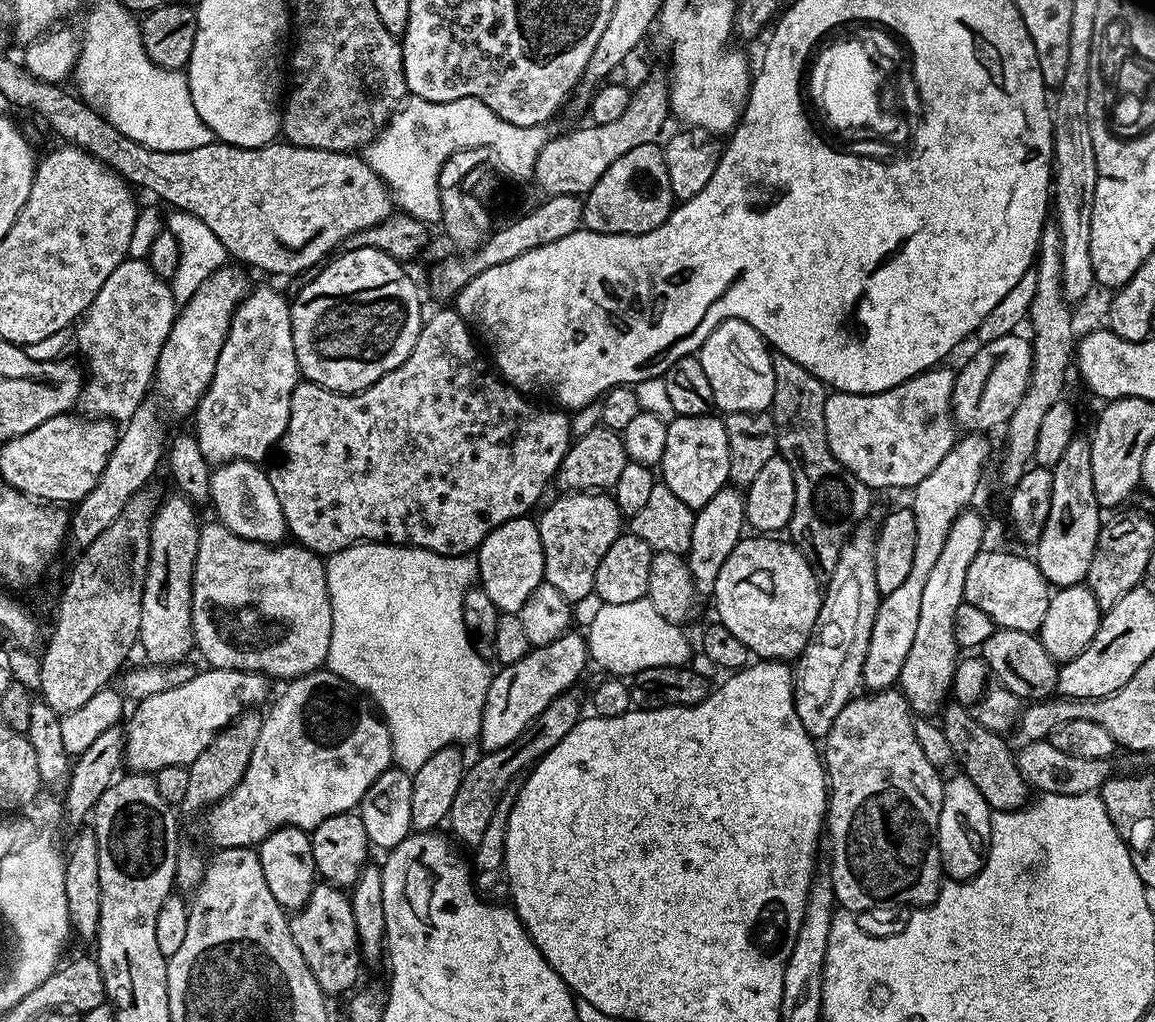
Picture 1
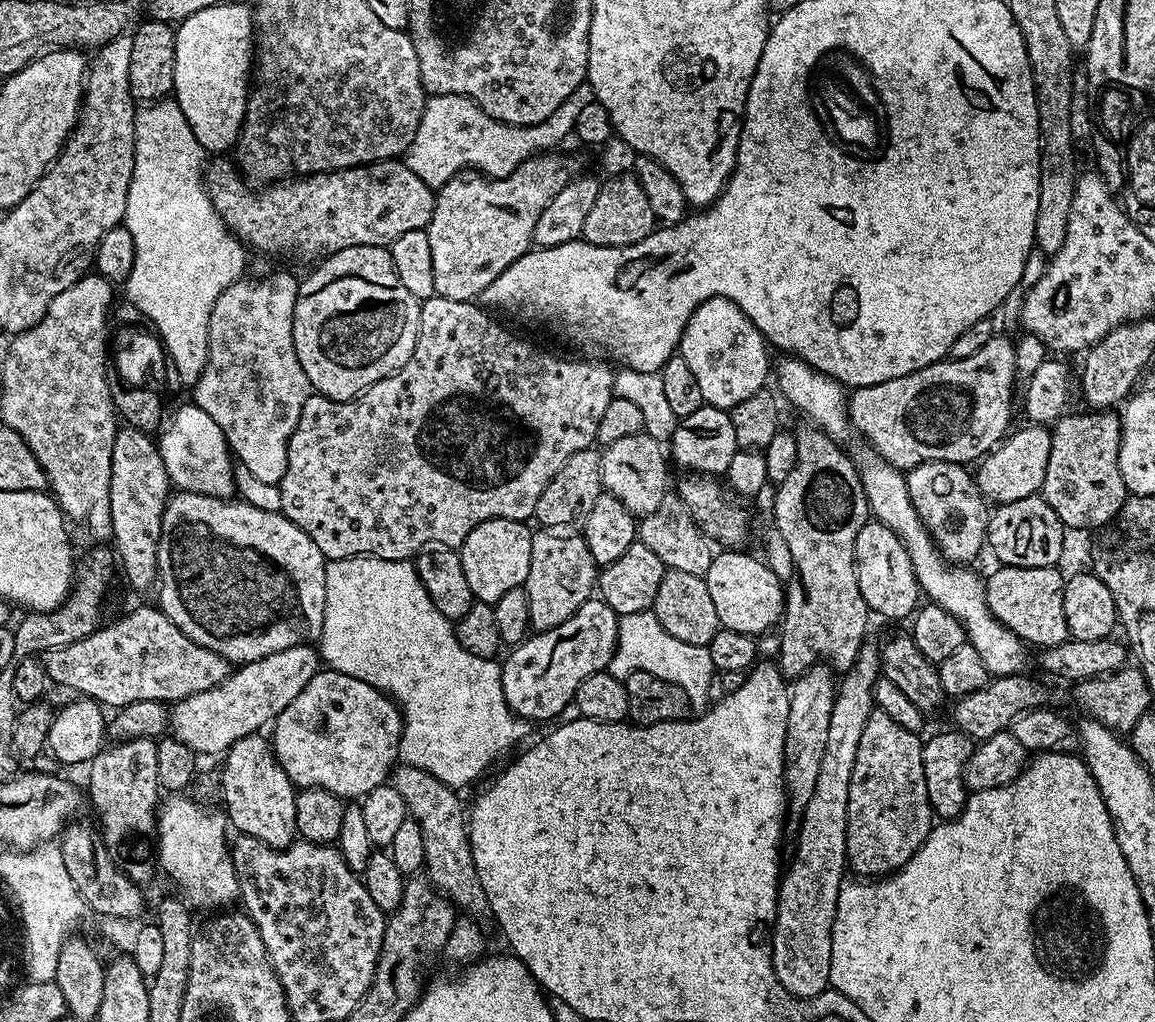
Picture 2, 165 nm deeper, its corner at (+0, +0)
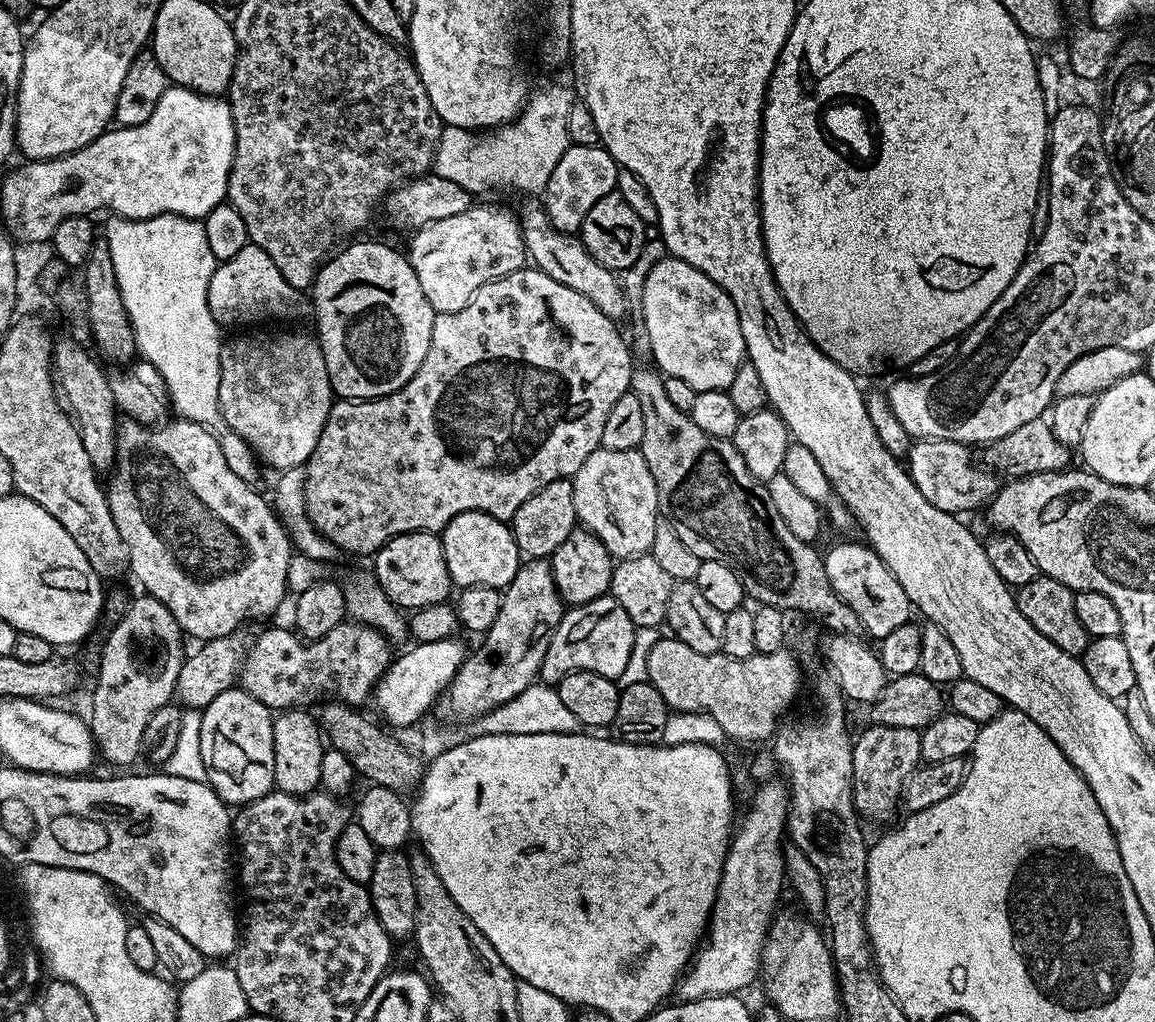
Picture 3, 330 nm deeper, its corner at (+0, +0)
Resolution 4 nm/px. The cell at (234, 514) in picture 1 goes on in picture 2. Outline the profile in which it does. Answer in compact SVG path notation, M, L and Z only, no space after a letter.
M194 402L182 405L167 421L158 438L157 448L162 454L167 474L175 489L231 499L236 489L234 458L224 431L214 418Z

